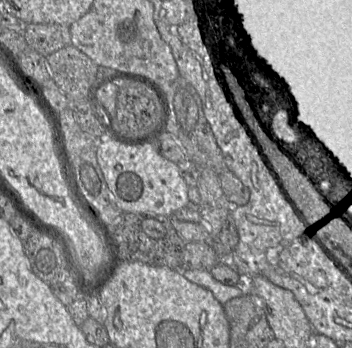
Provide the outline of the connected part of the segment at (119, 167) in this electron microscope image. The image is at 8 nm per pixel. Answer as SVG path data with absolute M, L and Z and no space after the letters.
M105 137L98 141L96 157L114 202L122 213L171 216L187 206L189 187L178 163L163 157L155 143L130 146Z

